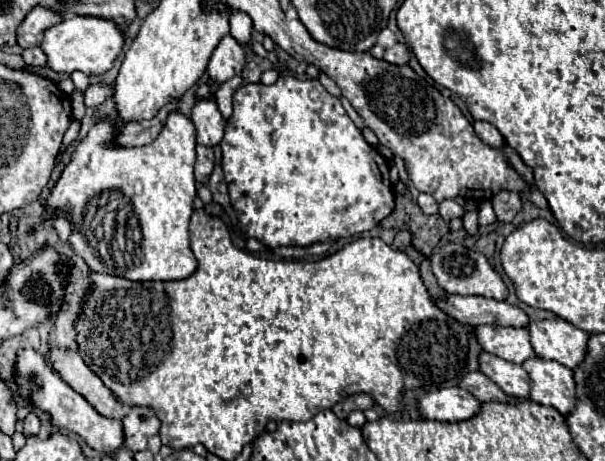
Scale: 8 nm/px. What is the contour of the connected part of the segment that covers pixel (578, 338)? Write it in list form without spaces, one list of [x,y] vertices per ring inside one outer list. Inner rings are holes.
[[[561,318],[531,320],[529,334],[531,346],[539,358],[557,360],[573,370],[585,356],[589,334]]]

